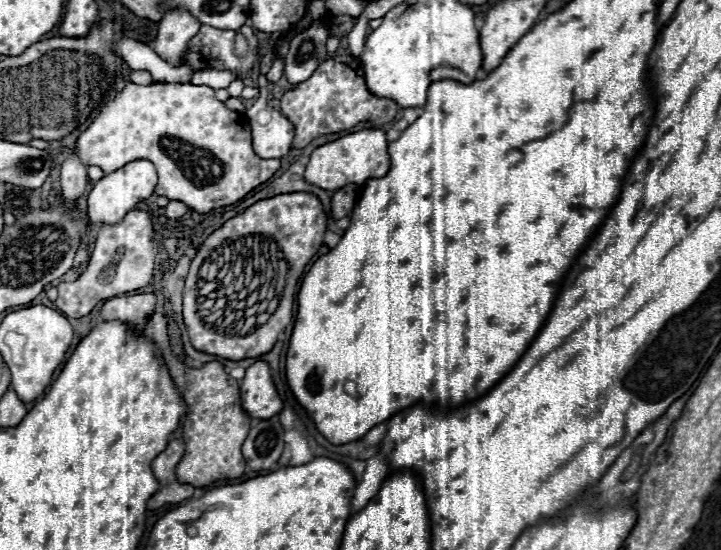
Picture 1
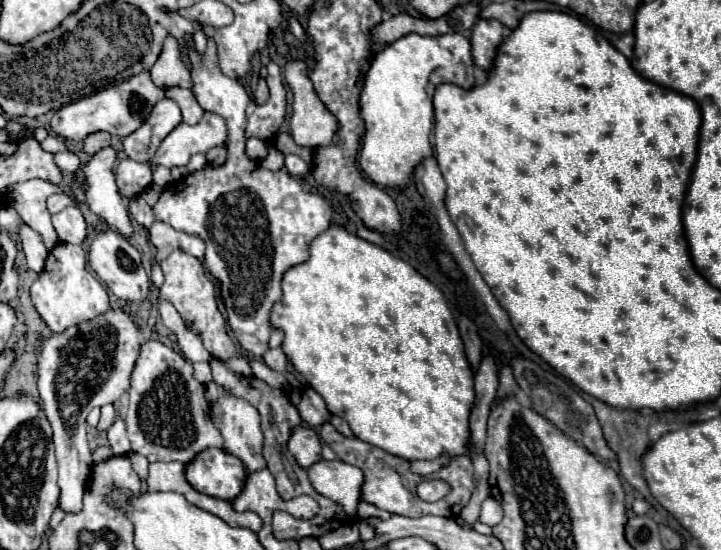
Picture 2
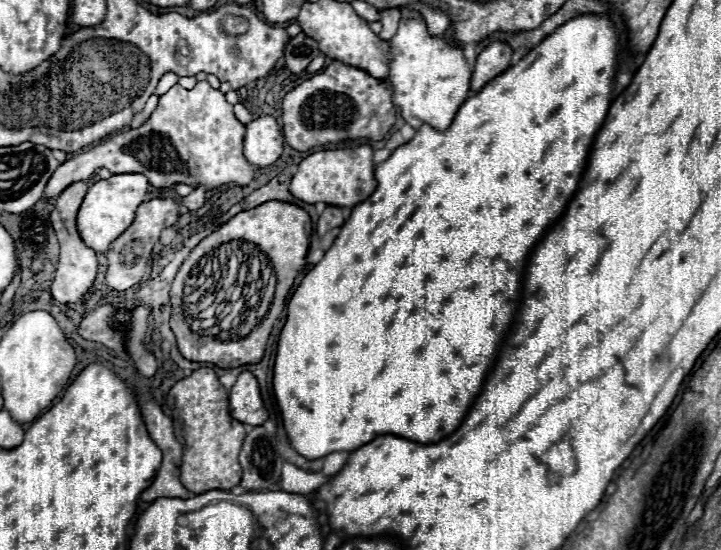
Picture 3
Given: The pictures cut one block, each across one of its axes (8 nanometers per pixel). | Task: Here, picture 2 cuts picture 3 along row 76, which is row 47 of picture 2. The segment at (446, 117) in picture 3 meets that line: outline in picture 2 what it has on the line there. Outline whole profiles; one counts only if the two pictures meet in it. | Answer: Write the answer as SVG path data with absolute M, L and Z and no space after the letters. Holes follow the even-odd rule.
M412 32L388 44L374 56L360 96L366 134L358 156L360 170L372 182L380 186L404 186L414 174L414 166L426 156L432 156L432 94L438 82L454 82L462 88L474 86L470 40L458 32L440 36L420 36ZM440 70L450 72L450 76Z

